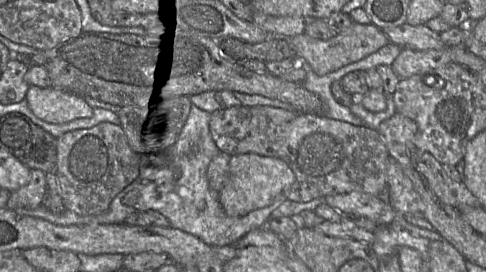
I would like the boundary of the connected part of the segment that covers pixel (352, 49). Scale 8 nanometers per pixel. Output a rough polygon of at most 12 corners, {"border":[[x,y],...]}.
{"border":[[355,22],[328,40],[289,40],[298,62],[323,76],[390,43]]}

